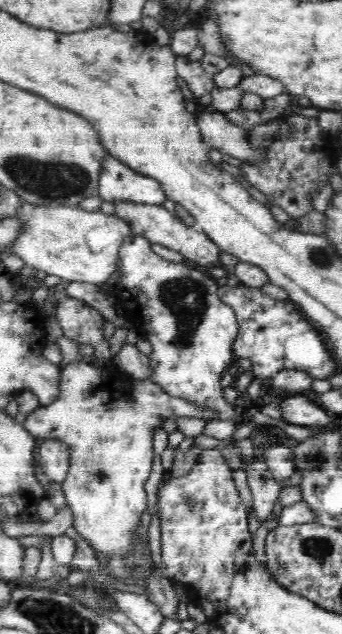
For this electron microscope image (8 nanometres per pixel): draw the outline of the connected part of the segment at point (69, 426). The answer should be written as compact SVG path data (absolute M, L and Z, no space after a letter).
M113 357L105 360L105 362L99 362L96 360L95 363L100 363L101 366L93 366L92 363L87 364L85 362L73 362L73 364L67 365L67 368L60 372L58 394L53 399L53 402L40 406L33 413L29 414L27 419L24 421L24 424L25 429L27 429L35 438L41 438L41 440L44 441L47 439L59 439L68 445L70 450L70 468L64 483L61 483L61 487L66 498L66 504L73 517L72 526L77 529L77 532L81 534L81 536L83 536L95 550L100 564L104 564L102 561L103 558L107 557L110 560L114 555L113 552L125 554L125 548L129 546L129 540L131 540L129 528L133 528L133 526L137 524L137 520L139 520L146 507L147 494L145 492L145 484L149 478L149 472L151 472L151 468L153 468L153 456L155 456L153 453L153 436L155 436L155 430L163 428L163 423L166 420L174 420L177 422L179 418L199 418L207 422L215 422L215 420L221 419L221 411L205 407L203 404L199 404L197 402L191 402L189 399L173 396L167 393L161 385L151 381L150 379L137 379L129 376L127 373L120 371L118 366L115 365Z

